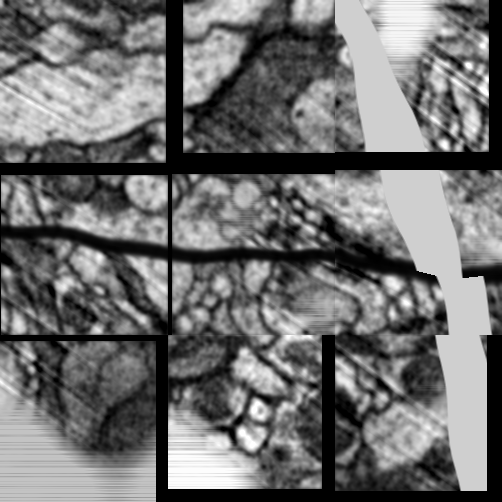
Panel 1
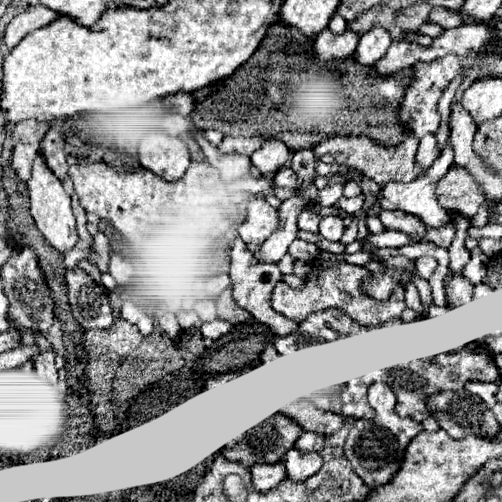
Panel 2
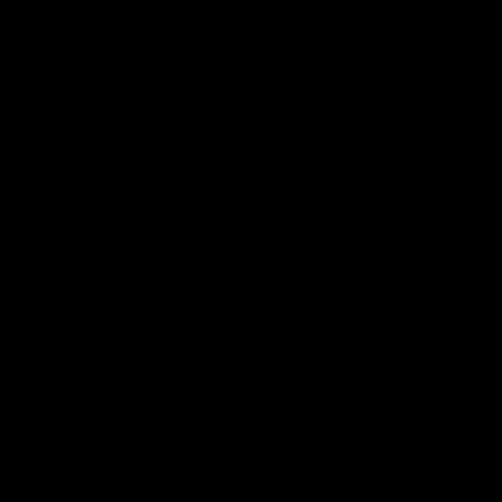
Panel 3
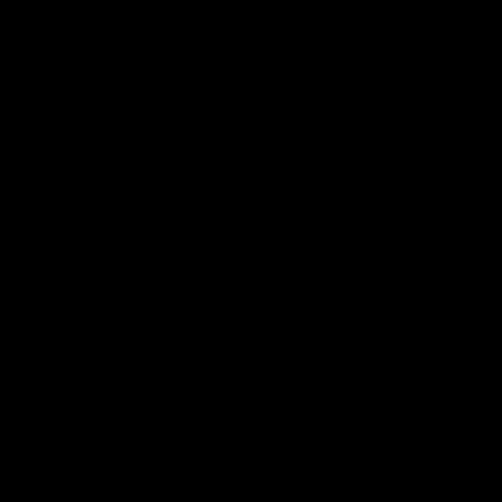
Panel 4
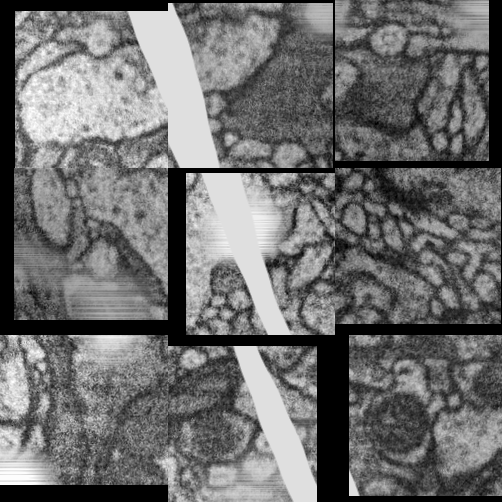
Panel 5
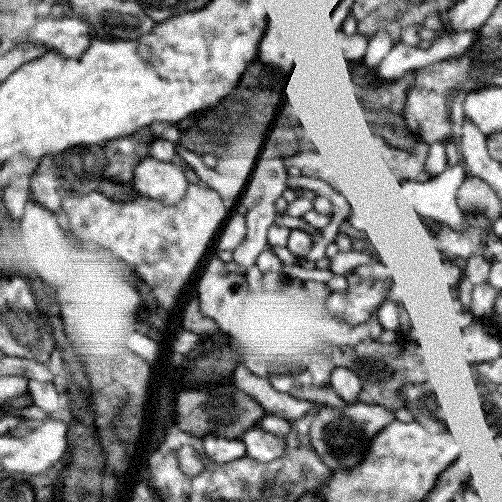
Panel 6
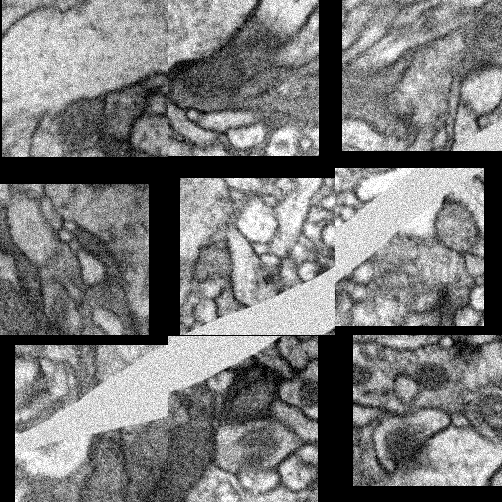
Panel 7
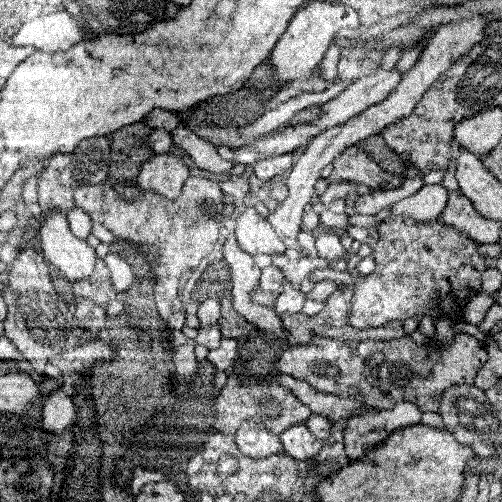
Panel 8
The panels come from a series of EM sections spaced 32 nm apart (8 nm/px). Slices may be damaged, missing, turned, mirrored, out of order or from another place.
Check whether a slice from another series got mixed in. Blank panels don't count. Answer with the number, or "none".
none

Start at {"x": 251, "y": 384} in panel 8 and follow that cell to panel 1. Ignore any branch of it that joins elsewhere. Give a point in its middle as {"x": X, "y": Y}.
{"x": 212, "y": 403}

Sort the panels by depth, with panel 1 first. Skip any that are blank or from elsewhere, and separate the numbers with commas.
1, 5, 2, 6, 7, 8

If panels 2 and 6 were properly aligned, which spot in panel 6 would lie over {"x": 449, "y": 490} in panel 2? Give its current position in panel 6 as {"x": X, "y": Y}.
{"x": 423, "y": 483}

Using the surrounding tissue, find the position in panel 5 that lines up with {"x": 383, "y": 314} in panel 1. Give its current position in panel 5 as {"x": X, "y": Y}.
{"x": 424, "y": 303}

